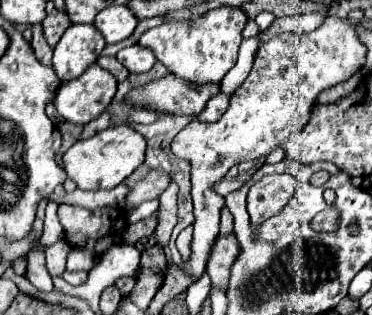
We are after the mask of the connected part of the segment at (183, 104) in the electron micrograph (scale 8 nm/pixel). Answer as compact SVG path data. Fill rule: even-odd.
M168 74L160 80L146 84L140 90L132 90L128 98L146 108L154 108L166 114L198 114L206 102L220 92L220 84L196 84L176 74Z

